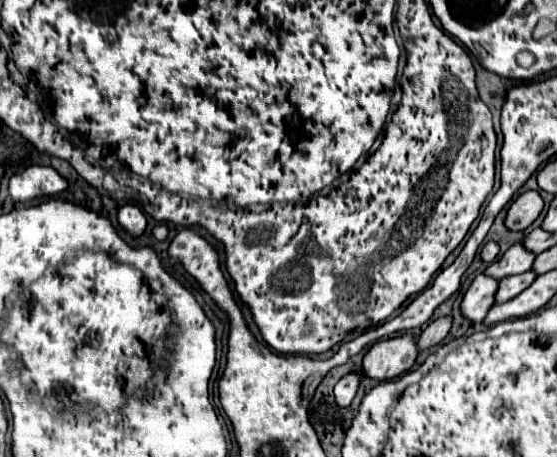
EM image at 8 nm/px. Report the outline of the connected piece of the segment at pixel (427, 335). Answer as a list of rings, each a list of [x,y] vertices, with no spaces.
[[[443,316],[443,318],[433,320],[433,322],[421,332],[421,336],[419,336],[419,344],[417,344],[419,350],[427,350],[427,348],[439,344],[439,342],[449,334],[451,322],[453,322],[451,316]]]

